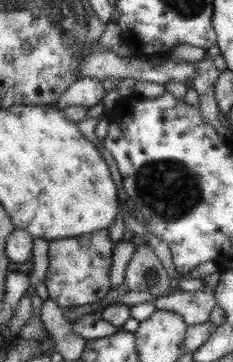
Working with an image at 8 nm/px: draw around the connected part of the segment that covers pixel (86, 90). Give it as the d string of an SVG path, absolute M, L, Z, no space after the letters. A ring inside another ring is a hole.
M81 77L76 79L63 91L62 97L57 99L57 107L64 110L66 107L90 106L98 103L101 97L106 95L105 89L101 86L101 81L91 77Z

